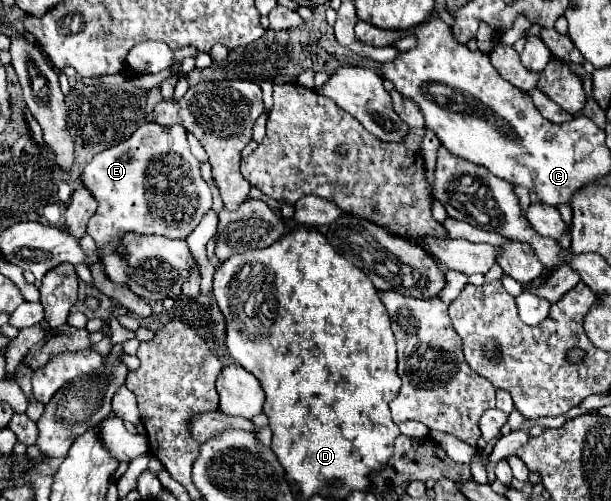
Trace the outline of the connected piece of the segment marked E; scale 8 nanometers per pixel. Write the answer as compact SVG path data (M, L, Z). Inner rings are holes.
M158 124L140 126L128 140L96 154L82 172L82 182L98 200L98 210L88 222L86 232L96 240L104 254L110 280L126 284L122 260L114 260L112 242L124 232L166 234L166 238L186 238L212 208L210 186L202 180L198 160L192 156L186 130L182 126L162 128Z

